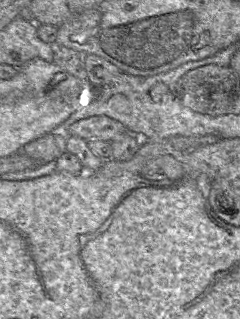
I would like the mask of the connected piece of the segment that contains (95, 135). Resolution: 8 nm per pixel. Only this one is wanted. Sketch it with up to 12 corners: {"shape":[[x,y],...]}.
{"shape":[[104,115],[76,121],[71,136],[112,142],[128,131]]}

